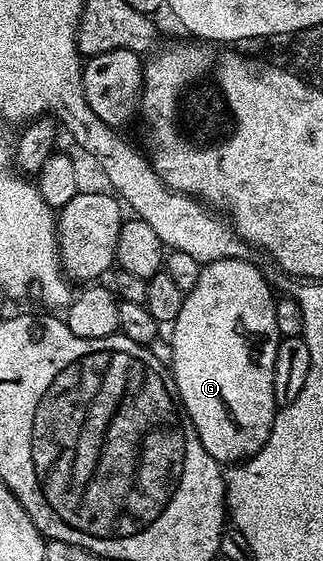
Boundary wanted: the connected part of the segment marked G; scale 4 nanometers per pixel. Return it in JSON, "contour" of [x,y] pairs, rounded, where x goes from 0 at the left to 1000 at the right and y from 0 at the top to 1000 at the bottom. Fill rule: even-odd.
{"contour":[[[755,458],[625,471],[610,508],[570,524],[560,558],[548,558],[523,597],[536,626],[523,660],[542,674],[548,701],[622,793],[681,829],[724,829],[793,811],[833,779],[858,731],[845,708],[845,651],[870,602],[851,556],[858,526],[771,463]]]}

